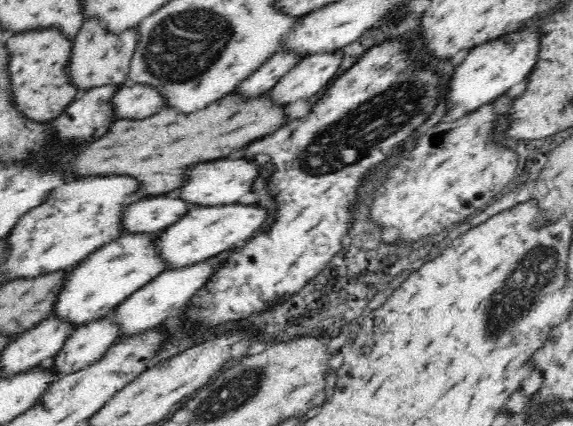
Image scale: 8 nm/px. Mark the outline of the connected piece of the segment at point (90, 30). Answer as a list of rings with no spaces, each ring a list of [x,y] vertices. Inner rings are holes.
[[[86,20],[79,28],[79,34],[75,36],[75,42],[73,42],[71,62],[67,64],[67,81],[75,85],[77,91],[85,92],[107,85],[129,84],[130,61],[138,48],[137,40],[139,40],[139,33],[135,27],[115,34],[101,28],[98,20]]]

